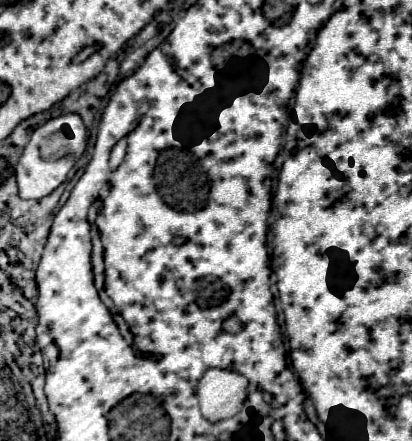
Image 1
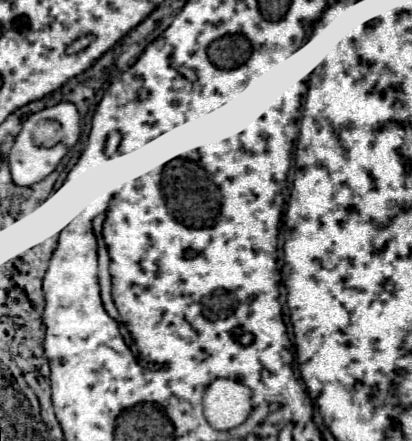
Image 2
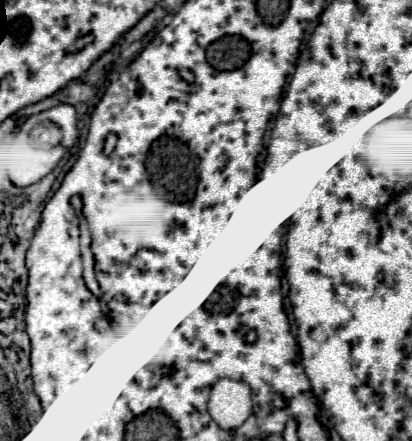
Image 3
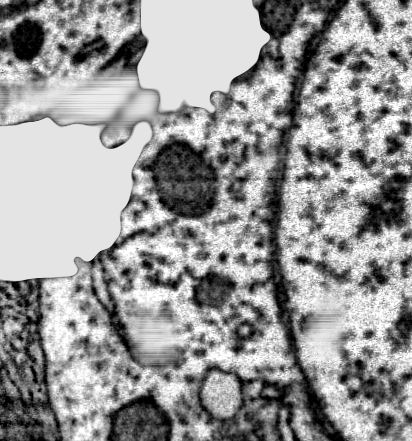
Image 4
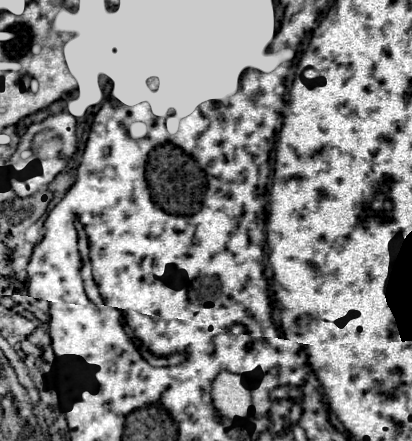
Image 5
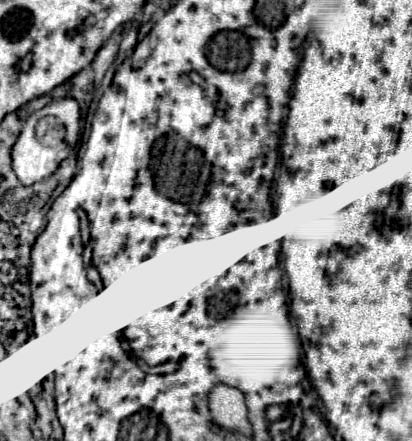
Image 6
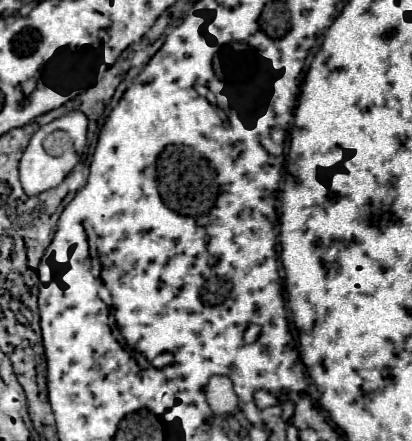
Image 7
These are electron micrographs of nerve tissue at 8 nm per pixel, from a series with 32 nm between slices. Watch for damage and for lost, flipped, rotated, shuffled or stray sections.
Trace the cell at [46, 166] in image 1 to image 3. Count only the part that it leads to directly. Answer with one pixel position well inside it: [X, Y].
[43, 142]

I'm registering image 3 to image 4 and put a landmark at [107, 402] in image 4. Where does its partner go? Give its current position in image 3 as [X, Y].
[120, 415]

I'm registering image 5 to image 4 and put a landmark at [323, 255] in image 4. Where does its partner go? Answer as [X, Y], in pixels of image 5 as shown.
[313, 255]

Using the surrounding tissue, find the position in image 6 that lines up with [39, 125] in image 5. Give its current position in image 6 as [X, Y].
[41, 111]

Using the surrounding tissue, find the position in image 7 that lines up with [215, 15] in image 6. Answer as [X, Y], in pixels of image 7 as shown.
[222, 27]

